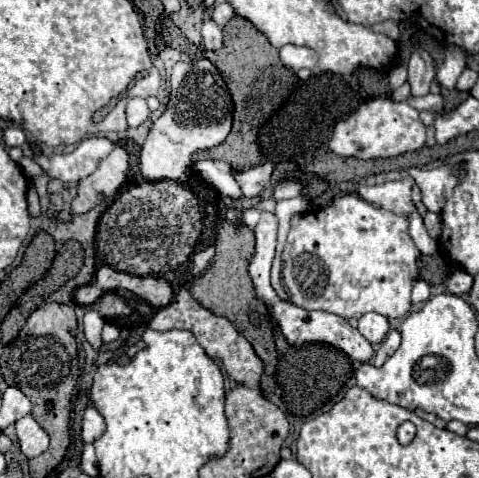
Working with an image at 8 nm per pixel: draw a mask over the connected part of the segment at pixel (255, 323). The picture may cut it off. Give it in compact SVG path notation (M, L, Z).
M223 223L219 229L217 237L217 251L215 251L215 261L213 265L191 285L191 295L195 297L197 303L201 303L205 309L213 311L215 315L227 317L235 329L253 345L255 353L263 359L265 375L271 377L275 373L277 365L277 355L275 355L275 341L273 341L273 321L271 315L261 299L257 299L253 281L249 277L249 259L253 257L253 243L255 235L251 229L239 229L231 223Z

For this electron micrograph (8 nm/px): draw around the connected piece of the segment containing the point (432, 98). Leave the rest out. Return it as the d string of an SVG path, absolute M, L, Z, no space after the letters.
M427 93L423 97L409 97L407 103L411 107L415 107L417 111L425 111L425 109L437 111L437 113L443 111L443 99L441 99L441 95L433 95L433 93Z

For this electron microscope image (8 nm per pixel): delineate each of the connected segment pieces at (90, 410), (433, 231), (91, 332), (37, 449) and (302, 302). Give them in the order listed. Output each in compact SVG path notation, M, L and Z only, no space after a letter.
M87 407L85 415L83 415L83 433L81 433L83 441L93 443L103 433L105 433L105 421L103 421L101 413L95 407Z
M427 213L425 215L425 227L433 239L439 239L441 235L441 217L439 213Z
M87 311L85 313L85 317L83 317L83 331L85 331L85 337L89 339L89 343L95 347L95 349L99 349L101 345L103 345L103 341L101 341L101 327L103 327L103 319L101 319L101 315L97 315L95 311Z
M27 415L15 423L17 427L17 439L19 439L19 451L27 457L33 459L39 453L43 453L49 447L49 437L45 431L39 427L39 423Z
M349 193L349 195L341 195L341 197L335 197L331 201L331 205L315 211L315 213L305 213L305 215L295 215L293 221L291 221L291 231L289 231L289 237L287 237L287 243L285 243L285 251L283 251L283 271L281 271L281 283L291 299L291 303L295 303L297 307L301 309L307 309L307 311L313 311L313 309L321 309L321 311L327 311L327 313L335 313L339 317L345 317L345 319L351 319L351 317L361 317L369 311L375 311L379 315L385 315L385 317L405 317L411 309L411 289L415 285L415 281L419 279L419 271L417 271L417 257L421 255L415 247L415 243L411 241L409 233L407 233L407 217L399 217L391 211L385 211L381 207L375 207L371 203L367 203L365 199L361 199L357 193Z

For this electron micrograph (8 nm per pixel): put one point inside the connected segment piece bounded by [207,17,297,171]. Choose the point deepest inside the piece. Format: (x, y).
(250, 65)

